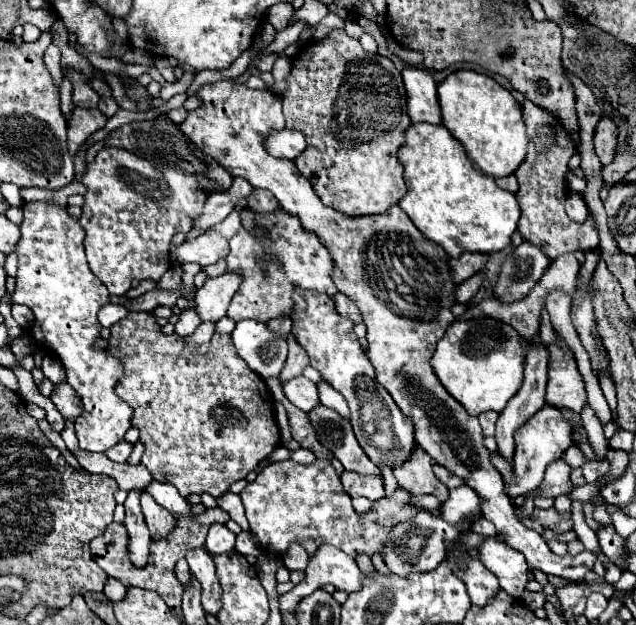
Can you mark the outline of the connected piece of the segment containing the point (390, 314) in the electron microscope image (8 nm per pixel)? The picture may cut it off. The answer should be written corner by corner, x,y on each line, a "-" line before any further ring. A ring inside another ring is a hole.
219,81
201,87
197,95
203,99
203,105
189,113
179,125
181,131
203,149
203,153
215,157
233,177
243,177
253,187
271,191
283,211
299,217
303,229
315,233
329,249
335,287
345,293
363,315
369,341
367,357
375,367
375,379
391,393
399,409
413,419
417,445
429,453
435,463
463,477
465,485
479,495
483,517
493,521
497,533
503,533
509,545
525,555
531,569
541,569
547,575
567,581
583,581
583,575
593,569
595,555
583,551
579,555
557,557
539,533
525,529
517,521
513,503
503,493
503,477
491,465
489,451
483,447
483,433
477,417
467,415
431,371
431,353
445,329
455,321
451,305
455,303
457,285
451,281
449,255
443,247
429,241
399,205
389,207
389,211
381,215
367,217
347,217
331,211
331,207
323,207
311,183
295,169
295,163
275,159
267,155
263,147
267,131
285,127
281,99
273,91
253,91
233,81
-
369,247
373,247
373,261
369,261

